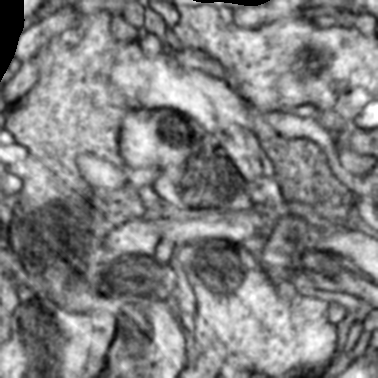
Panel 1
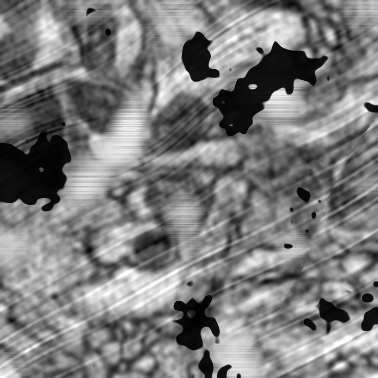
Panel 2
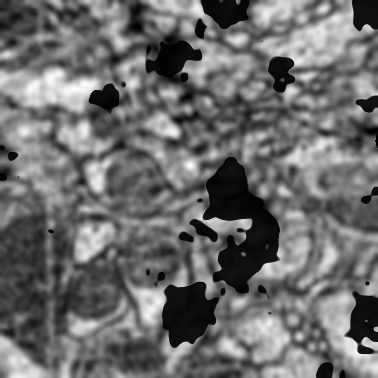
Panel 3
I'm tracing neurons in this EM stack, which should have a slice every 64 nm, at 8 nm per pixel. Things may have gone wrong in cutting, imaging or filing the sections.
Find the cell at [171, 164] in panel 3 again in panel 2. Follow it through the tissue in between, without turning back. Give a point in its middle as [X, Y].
[231, 191]

